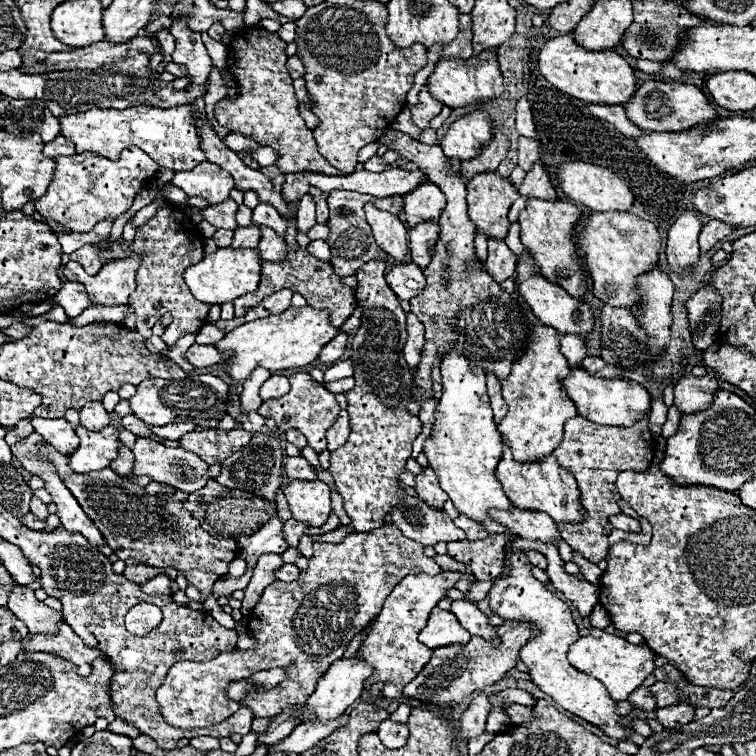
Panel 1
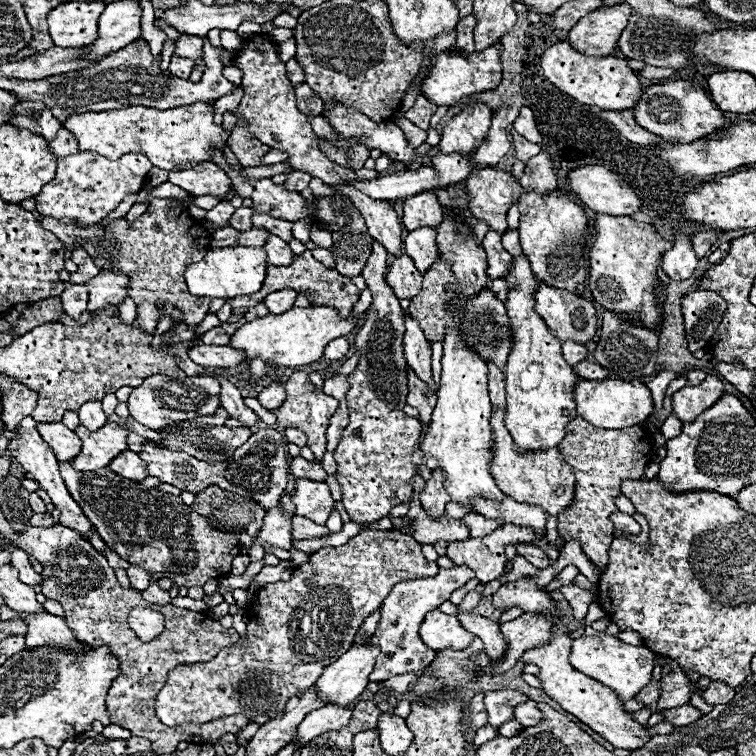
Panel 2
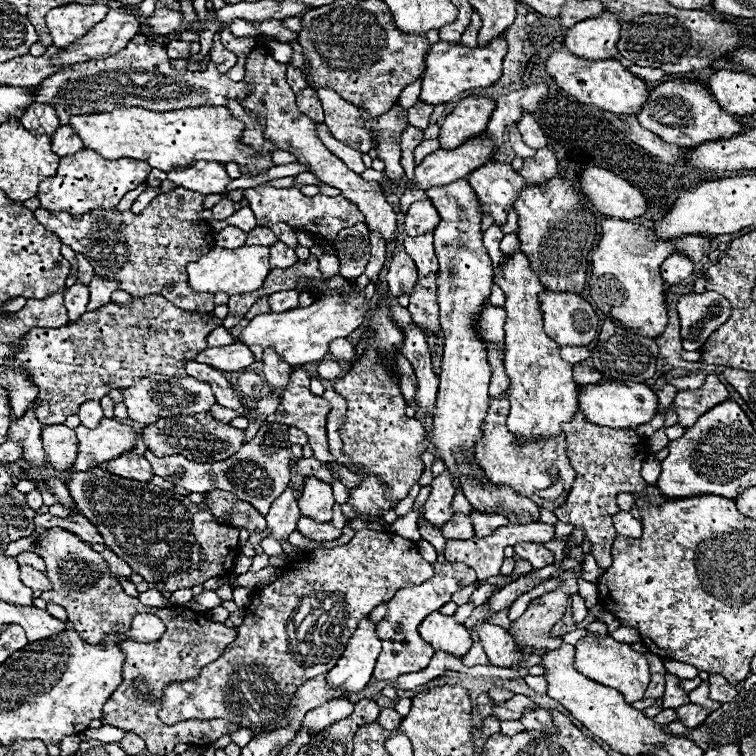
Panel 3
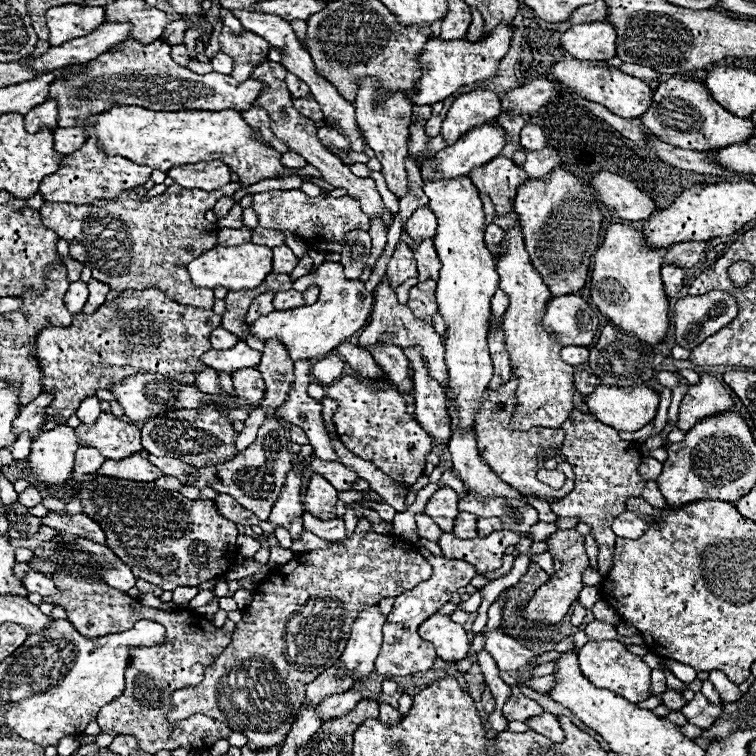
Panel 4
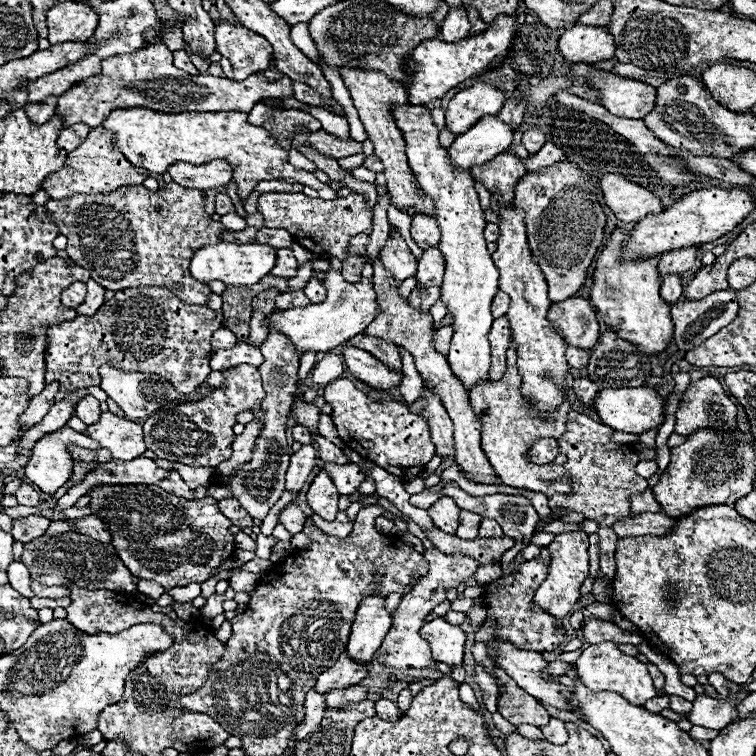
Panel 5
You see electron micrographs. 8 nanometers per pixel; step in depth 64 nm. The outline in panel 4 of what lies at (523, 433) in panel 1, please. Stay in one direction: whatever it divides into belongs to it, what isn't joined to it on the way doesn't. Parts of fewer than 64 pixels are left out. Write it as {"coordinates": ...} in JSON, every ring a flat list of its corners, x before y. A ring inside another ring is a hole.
{"coordinates":[[518,224,506,232,504,242,506,242,504,250,496,256,496,272,500,276,498,280,500,290,504,290,510,296,510,306,502,314,502,322,506,350,510,356,510,368,512,374,518,378,516,410,510,426,516,430,530,430,534,426,560,428,560,424,566,422,574,410,572,404,572,396,576,392,572,384,574,366,560,360,562,344,542,328,544,308,550,298,550,290,544,286,542,276,530,264,530,256,524,250,522,232]]}

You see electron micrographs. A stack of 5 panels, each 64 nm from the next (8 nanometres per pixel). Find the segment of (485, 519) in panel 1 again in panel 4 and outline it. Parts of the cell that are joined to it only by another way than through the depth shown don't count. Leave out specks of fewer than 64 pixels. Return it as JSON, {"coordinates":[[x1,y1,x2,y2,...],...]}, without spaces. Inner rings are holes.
{"coordinates":[[468,176,456,180,424,182,424,192,430,198,430,208,438,216,438,232,434,246,440,258,440,278,436,288,438,310,446,324,446,370,448,382,444,388,448,412,454,410,456,420,450,418,452,430,470,430,476,422,478,410,492,378,492,362,488,356,488,320,490,300,498,288,498,274,494,256,484,246,484,210,476,186]]}

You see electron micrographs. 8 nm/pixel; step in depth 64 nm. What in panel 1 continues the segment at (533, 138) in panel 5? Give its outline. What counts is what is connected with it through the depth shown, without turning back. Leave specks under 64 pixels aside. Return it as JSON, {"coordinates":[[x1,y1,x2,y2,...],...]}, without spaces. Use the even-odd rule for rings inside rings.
{"coordinates":[[522,96,516,104,516,130,526,138,536,138,532,112,530,112,530,104,528,104,526,96]]}

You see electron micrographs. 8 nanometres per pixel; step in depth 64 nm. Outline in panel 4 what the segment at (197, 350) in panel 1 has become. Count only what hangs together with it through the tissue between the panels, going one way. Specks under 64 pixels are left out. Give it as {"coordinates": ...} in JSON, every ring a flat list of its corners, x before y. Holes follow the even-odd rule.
{"coordinates":[[240,340,234,348,228,350,214,350,210,348,208,352,204,352,200,356,200,360,208,366,214,368,218,372,236,372,240,368,248,368,248,366,256,366,260,362,260,352,252,350,246,346,244,340]]}

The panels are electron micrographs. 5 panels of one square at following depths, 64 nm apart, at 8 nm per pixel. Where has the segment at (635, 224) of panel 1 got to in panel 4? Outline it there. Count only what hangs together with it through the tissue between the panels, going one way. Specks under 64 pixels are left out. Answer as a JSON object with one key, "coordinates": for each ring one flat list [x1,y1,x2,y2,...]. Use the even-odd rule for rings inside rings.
{"coordinates":[[614,222,606,228,604,242,592,256,592,302,600,314,620,330,636,336,638,340,648,340,652,346,664,340,670,326,670,306,660,278,660,268,664,264,666,252,668,248,648,248,642,230]]}

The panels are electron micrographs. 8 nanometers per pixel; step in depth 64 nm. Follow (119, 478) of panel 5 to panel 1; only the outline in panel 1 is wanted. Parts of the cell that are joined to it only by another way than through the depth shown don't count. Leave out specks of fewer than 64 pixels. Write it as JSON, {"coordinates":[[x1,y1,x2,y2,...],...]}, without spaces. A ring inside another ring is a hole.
{"coordinates":[[124,444,118,448,118,456,110,462,110,468,120,476,130,474,130,470,132,470,132,452]]}

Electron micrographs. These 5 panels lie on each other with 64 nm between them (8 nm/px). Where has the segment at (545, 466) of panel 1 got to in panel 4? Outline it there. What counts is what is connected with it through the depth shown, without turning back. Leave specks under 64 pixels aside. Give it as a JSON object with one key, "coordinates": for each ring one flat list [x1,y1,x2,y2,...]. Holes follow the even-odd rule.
{"coordinates":[[512,376,508,384,504,384,498,390,488,390,484,394,484,402,480,406,480,414,476,418,476,444,478,444,478,454,480,458,490,466,490,470,506,484,514,486,522,494,532,494,548,504,564,498,572,488,574,488,574,472,568,462,558,462,558,470,566,474,566,484,560,490,552,490,548,484,538,480,538,470,542,468,544,462,538,460,538,454,542,450,548,452,546,460,552,460,560,456,560,448,564,442,564,430,548,430,548,428,532,428,532,432,516,432,510,428,510,418,516,406,516,378]]}

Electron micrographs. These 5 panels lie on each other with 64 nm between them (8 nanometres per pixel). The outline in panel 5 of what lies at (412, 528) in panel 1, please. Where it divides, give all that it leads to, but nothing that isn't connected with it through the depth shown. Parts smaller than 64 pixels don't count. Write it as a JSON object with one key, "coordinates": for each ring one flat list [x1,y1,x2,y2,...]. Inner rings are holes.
{"coordinates":[[462,510,460,512,460,526,456,530,456,536,460,538,468,538,468,540,474,540,478,536,478,526,480,526,480,516,474,514,474,512,466,512]]}

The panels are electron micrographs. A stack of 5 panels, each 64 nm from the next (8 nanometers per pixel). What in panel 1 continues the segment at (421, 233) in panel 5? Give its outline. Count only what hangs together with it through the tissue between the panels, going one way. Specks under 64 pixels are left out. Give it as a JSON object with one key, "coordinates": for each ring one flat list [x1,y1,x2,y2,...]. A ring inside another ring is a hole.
{"coordinates":[[424,180,404,196,406,224,412,226,420,220,438,220,440,210,444,210,444,204,446,196,440,192,440,188,434,182]]}

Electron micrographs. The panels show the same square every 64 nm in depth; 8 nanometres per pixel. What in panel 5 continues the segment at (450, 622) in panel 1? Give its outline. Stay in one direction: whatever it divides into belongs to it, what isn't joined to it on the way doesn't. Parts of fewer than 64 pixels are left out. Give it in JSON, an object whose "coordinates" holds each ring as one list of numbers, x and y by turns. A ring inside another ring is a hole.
{"coordinates":[[434,618,420,628,420,636,430,642,432,656,436,662,444,662,448,666,462,664,466,634,460,626,454,626,444,618]]}

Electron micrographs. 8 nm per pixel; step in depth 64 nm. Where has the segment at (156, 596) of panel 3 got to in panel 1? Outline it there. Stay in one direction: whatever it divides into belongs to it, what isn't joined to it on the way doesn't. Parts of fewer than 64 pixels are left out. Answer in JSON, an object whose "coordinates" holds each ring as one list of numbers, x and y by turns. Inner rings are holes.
{"coordinates":[[160,574,156,578,152,578,152,582,146,582,146,584,140,584,142,592,146,594,170,594,170,578]]}

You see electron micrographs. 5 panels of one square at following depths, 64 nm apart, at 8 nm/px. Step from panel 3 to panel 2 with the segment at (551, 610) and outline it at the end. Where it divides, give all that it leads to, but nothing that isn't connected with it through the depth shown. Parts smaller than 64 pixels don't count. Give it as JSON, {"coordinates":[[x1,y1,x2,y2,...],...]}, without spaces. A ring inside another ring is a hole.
{"coordinates":[[522,614,516,620,504,622,500,626,500,632,508,640,508,648,500,660,490,660,486,666,492,668,490,676,506,674,510,668,516,666,518,658,524,650,546,644,550,640,550,620,548,616,538,614]]}

